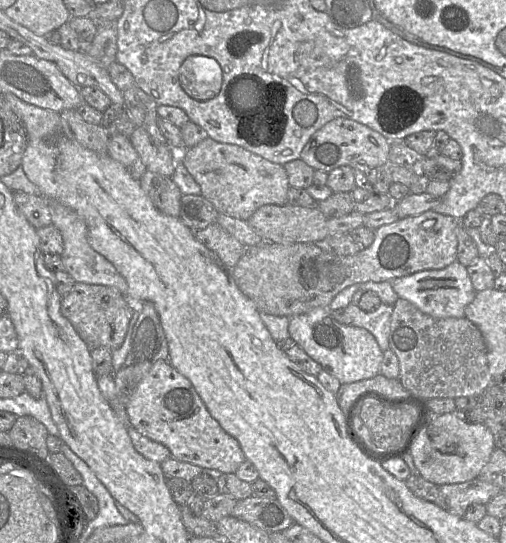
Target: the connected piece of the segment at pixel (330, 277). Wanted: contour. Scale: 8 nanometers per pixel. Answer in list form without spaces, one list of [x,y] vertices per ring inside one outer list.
[[[429,210],[380,226],[374,230],[372,244],[350,256],[326,252],[314,243],[263,241],[246,248],[232,275],[238,288],[254,302],[259,312],[294,317],[317,307],[329,307],[338,293],[356,283],[392,282],[416,272],[447,267],[457,261],[459,225],[461,220]]]

